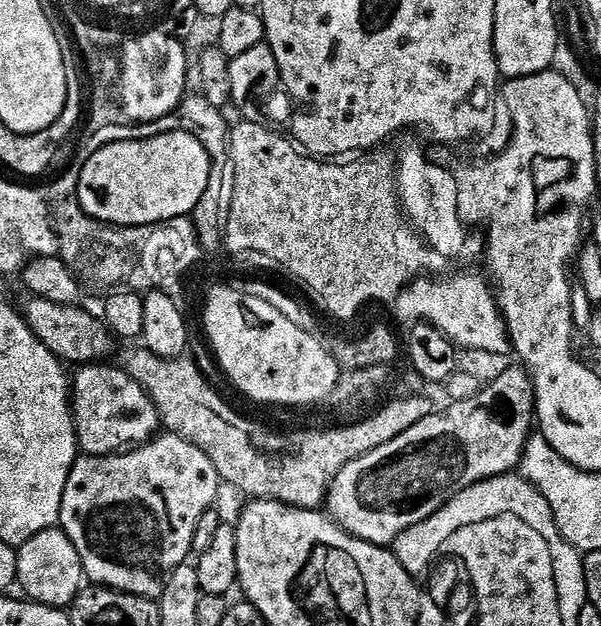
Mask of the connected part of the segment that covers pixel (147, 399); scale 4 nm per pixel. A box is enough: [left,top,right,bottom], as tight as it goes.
[72,362,160,457]

